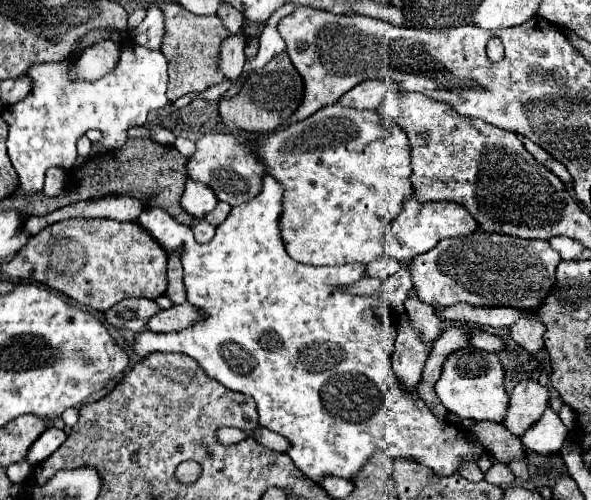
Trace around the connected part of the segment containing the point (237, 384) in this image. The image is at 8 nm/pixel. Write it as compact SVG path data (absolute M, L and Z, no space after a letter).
M265 176L263 178L263 190L257 198L249 200L247 204L235 206L231 210L231 214L227 216L227 220L217 228L215 238L209 244L197 244L191 228L179 224L177 220L173 220L169 214L165 214L165 210L161 208L147 208L143 210L141 218L137 220L141 226L145 226L149 230L149 234L153 234L153 238L157 238L157 242L161 242L161 246L165 246L167 252L183 248L181 254L181 262L183 262L183 270L185 270L185 288L187 288L187 302L191 302L197 308L205 308L205 318L201 322L197 322L195 326L191 326L189 330L181 330L177 334L155 334L155 332L141 332L137 334L137 342L133 344L133 350L141 356L145 354L153 354L153 352L179 352L179 354L187 354L191 358L195 358L199 362L199 366L215 380L219 380L223 386L227 386L229 390L241 392L241 394L251 394L253 400L257 402L259 408L259 422L261 426L285 436L291 442L291 448L287 450L287 454L291 456L291 460L295 462L295 466L313 482L321 484L327 476L335 476L335 478L345 478L345 480L355 480L357 474L361 472L361 468L371 460L371 456L375 452L387 452L391 458L409 458L417 464L423 464L427 468L431 468L435 474L439 476L451 476L455 474L461 464L465 462L479 462L483 448L477 446L473 440L469 440L467 432L463 432L461 428L455 430L453 424L447 424L445 420L437 418L425 404L421 404L419 398L411 398L409 394L405 396L401 390L399 380L393 374L391 368L391 354L393 354L393 342L395 342L395 324L391 322L389 316L389 308L379 302L373 296L351 296L351 294L343 294L337 290L339 284L353 284L359 278L365 276L365 266L353 266L353 264L343 264L343 266L311 266L311 264L299 264L295 262L287 252L285 252L285 242L281 238L281 228L279 228L279 220L281 220L281 212L283 212L283 192L285 188L281 186L279 180L275 180L273 176Z

